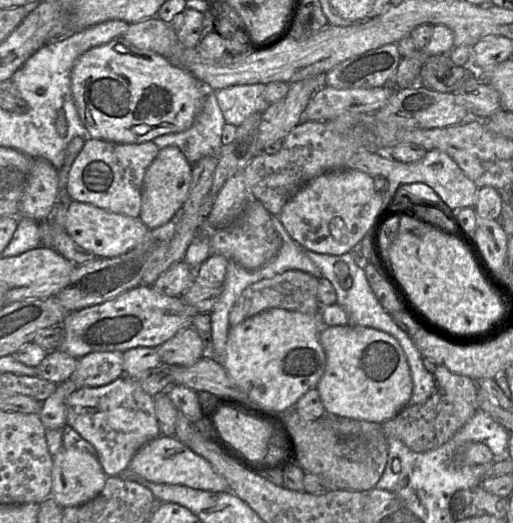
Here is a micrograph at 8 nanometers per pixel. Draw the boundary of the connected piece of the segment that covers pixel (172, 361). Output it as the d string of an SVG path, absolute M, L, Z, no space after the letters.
M191 326L178 331L157 349L162 363L169 365L192 365L203 357L202 340Z

